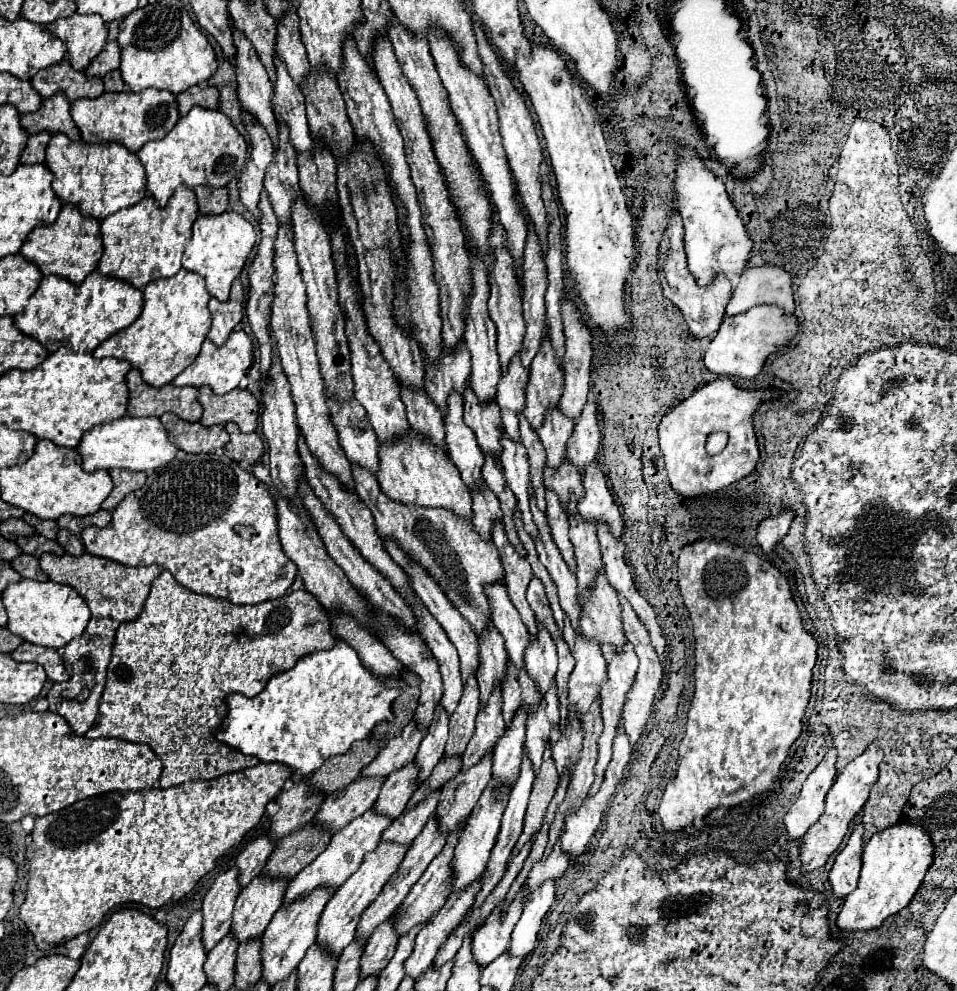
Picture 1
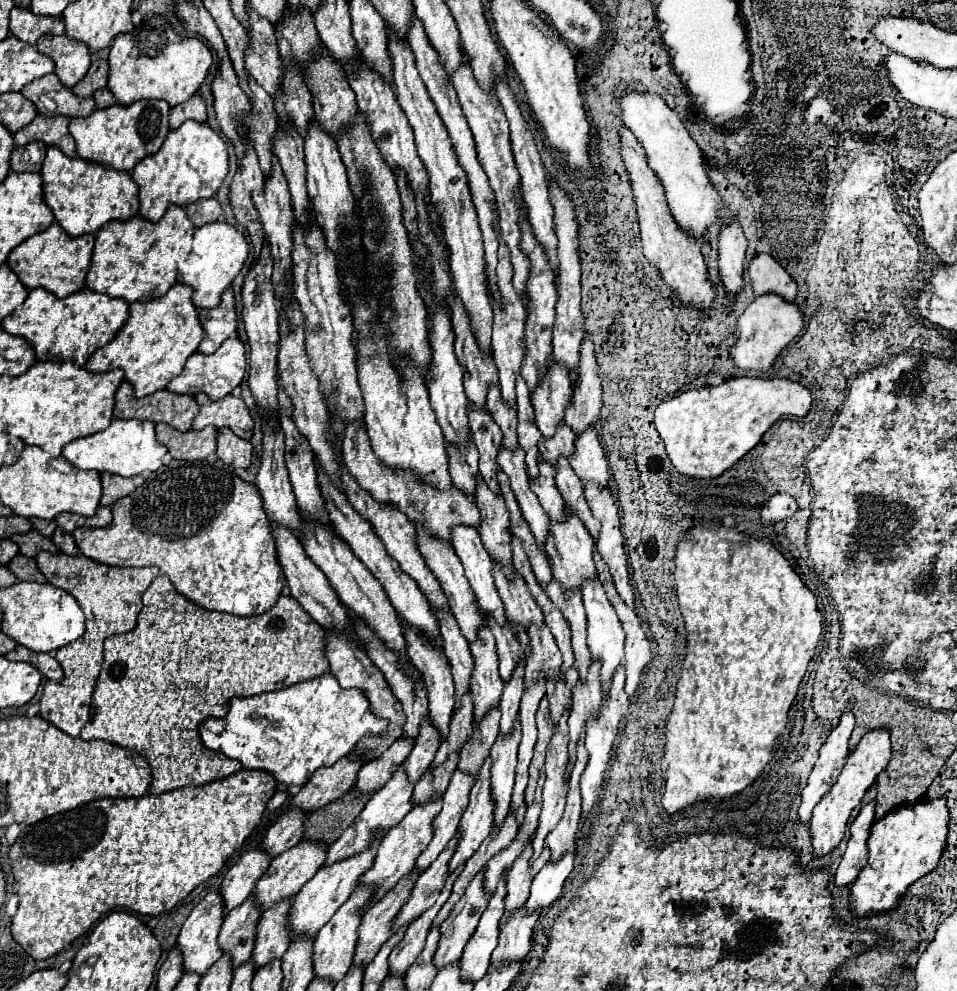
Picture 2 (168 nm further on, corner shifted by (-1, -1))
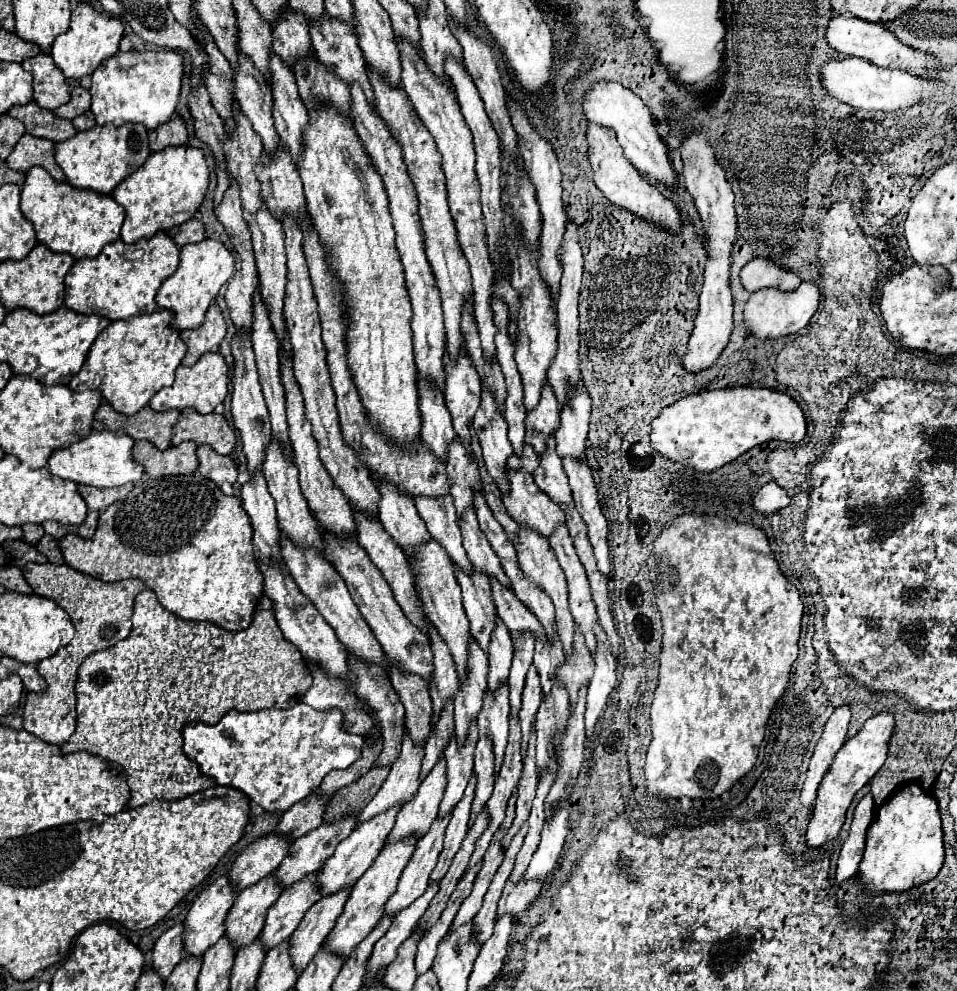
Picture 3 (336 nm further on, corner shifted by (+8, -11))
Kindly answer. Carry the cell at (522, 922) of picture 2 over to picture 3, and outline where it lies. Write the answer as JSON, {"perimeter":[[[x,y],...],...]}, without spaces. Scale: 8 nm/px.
{"perimeter":[[[521,879],[517,885],[509,885],[509,881],[507,881],[505,893],[501,895],[501,901],[499,901],[497,915],[509,913],[509,915],[513,915],[513,919],[521,917],[529,909],[531,901],[535,901],[539,897],[539,893],[541,893],[541,885],[537,885],[537,881]]]}

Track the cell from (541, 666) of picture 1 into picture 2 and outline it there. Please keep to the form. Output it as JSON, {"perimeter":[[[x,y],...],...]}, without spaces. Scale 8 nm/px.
{"perimeter":[[[494,561],[494,585],[504,603],[508,621],[520,623],[524,629],[528,629],[528,625],[532,623],[544,623],[544,615],[538,603],[534,603],[534,597],[530,595],[530,589],[526,587],[522,575],[518,577],[518,573],[514,571],[514,579],[506,579],[506,575],[502,575],[502,567],[498,567],[498,563]]]}

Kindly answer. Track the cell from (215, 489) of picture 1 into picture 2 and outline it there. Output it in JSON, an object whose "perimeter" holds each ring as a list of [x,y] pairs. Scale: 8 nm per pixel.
{"perimeter":[[[216,457],[204,461],[176,461],[148,473],[144,483],[130,495],[112,505],[112,523],[102,529],[78,527],[72,537],[82,555],[120,567],[158,567],[166,573],[180,595],[198,607],[210,611],[232,613],[240,617],[266,613],[280,597],[286,585],[282,567],[276,559],[276,545],[270,531],[270,521],[262,509],[262,497],[256,485],[242,481],[228,471],[228,465]]]}

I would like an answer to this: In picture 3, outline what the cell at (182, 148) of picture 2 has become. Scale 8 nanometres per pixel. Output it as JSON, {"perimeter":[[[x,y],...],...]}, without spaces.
{"perimeter":[[[179,145],[151,153],[145,165],[121,181],[113,191],[113,199],[119,201],[127,213],[121,229],[121,239],[125,243],[137,243],[143,237],[151,237],[157,231],[167,231],[173,225],[181,225],[193,219],[205,199],[207,187],[209,167],[201,149]]]}

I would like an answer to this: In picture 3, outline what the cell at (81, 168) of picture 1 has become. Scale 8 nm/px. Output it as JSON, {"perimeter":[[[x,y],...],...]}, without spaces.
{"perimeter":[[[41,165],[27,171],[21,189],[21,211],[35,225],[37,239],[55,253],[71,253],[75,259],[95,257],[107,243],[121,237],[125,209],[111,197],[93,189],[77,189],[67,181],[55,181]]]}

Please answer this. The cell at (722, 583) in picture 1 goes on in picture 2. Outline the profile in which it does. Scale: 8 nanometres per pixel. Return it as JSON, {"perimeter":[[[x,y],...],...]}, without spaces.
{"perimeter":[[[698,525],[694,527],[686,539],[678,541],[676,545],[676,555],[674,555],[674,589],[676,589],[676,599],[678,599],[678,609],[684,617],[684,629],[686,629],[686,653],[682,659],[680,667],[680,679],[676,683],[676,693],[674,693],[674,703],[672,711],[666,717],[666,727],[664,727],[664,757],[660,763],[662,769],[662,807],[668,813],[676,813],[698,799],[706,797],[732,797],[740,793],[744,787],[748,787],[764,769],[764,765],[772,759],[772,747],[778,737],[782,737],[788,721],[788,709],[794,703],[798,685],[808,669],[808,663],[814,655],[818,637],[822,631],[822,619],[816,609],[816,597],[814,593],[802,583],[802,579],[794,573],[790,563],[784,559],[784,555],[768,541],[768,539],[754,539],[738,533],[732,527],[722,527],[722,525]]]}

